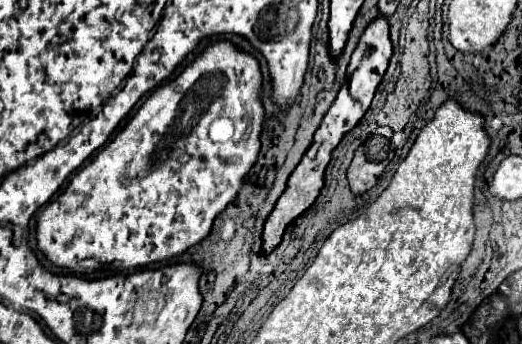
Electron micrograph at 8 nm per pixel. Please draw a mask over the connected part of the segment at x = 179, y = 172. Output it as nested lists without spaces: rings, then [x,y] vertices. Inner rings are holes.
[[[230,42],[210,44],[176,80],[160,86],[142,104],[142,108],[136,112],[136,116],[114,136],[114,140],[108,144],[108,148],[100,150],[90,166],[86,166],[78,174],[74,174],[74,178],[68,182],[68,186],[62,192],[62,196],[58,196],[52,204],[48,204],[44,208],[44,212],[38,218],[38,228],[36,228],[36,238],[38,238],[40,250],[46,254],[46,258],[50,262],[54,262],[60,268],[68,268],[68,270],[74,270],[76,264],[80,260],[84,260],[84,258],[98,258],[100,262],[118,262],[126,270],[136,270],[136,268],[142,268],[146,264],[154,264],[154,262],[162,262],[162,260],[170,260],[174,256],[180,256],[190,246],[198,244],[202,238],[208,236],[214,218],[230,204],[230,200],[234,200],[234,196],[238,194],[238,190],[242,186],[244,176],[248,174],[248,170],[254,166],[254,162],[258,158],[262,118],[264,118],[264,108],[262,108],[262,102],[260,102],[260,92],[262,92],[260,66],[258,66],[258,62],[250,54],[240,52]],[[120,176],[128,176],[132,180],[132,184],[128,188],[124,188],[118,182]]]

